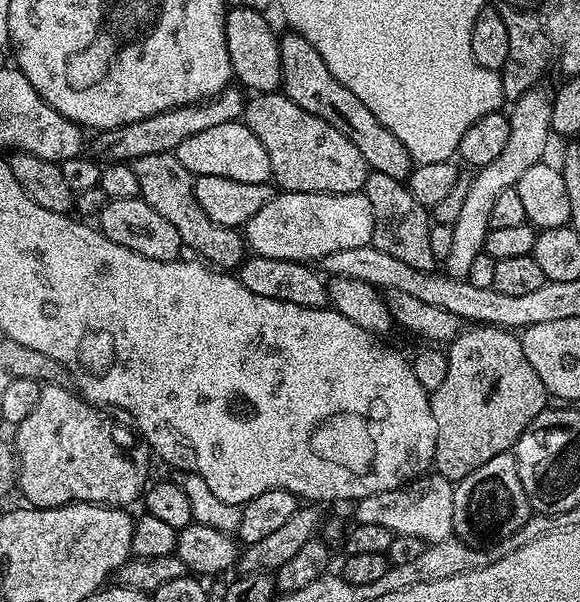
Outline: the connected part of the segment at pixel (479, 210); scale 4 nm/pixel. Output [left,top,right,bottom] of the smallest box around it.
[443,88,553,279]

